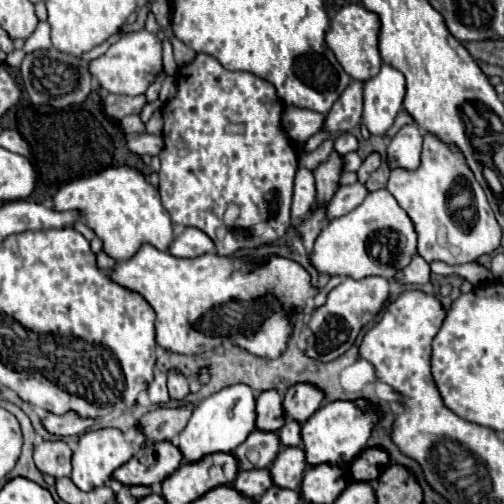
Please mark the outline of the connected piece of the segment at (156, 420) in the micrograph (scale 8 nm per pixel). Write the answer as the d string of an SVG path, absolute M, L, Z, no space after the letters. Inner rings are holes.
M186 403L174 409L168 407L158 407L150 413L146 413L138 425L144 427L144 433L148 437L150 443L156 441L176 441L176 437L180 435L180 431L186 427L190 415L192 415L194 405Z

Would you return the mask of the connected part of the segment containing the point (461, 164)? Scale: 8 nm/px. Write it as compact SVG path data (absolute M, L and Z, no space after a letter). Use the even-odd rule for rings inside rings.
M426 133L420 165L414 171L394 167L386 189L414 221L418 253L428 263L442 261L446 265L464 265L498 249L502 229L484 197L484 189L468 169L464 155L454 145L444 145L440 137Z

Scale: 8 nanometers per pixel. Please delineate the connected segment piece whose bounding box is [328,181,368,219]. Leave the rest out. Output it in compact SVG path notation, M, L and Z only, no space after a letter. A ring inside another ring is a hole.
M360 181L354 183L354 185L340 187L338 193L334 195L334 199L328 205L328 219L336 219L336 217L350 213L354 207L358 207L364 201L366 195L368 195L366 185L360 183Z

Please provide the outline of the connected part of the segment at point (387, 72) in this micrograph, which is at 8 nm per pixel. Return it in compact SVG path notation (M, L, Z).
M382 65L380 73L364 83L364 113L362 123L372 135L384 135L402 109L406 81L400 71Z

